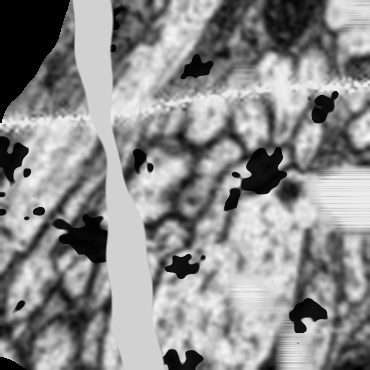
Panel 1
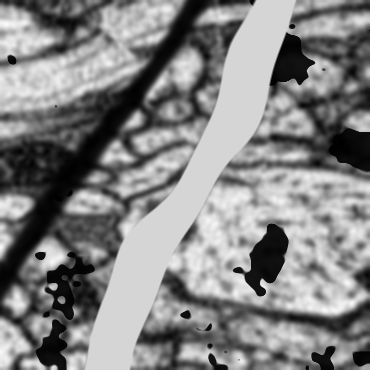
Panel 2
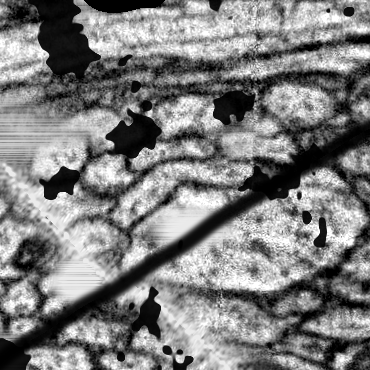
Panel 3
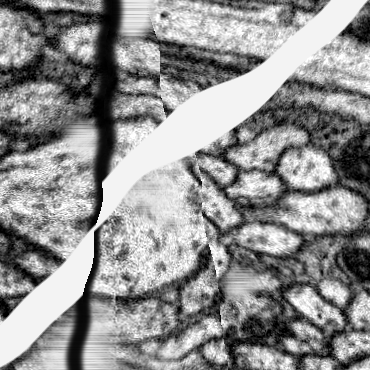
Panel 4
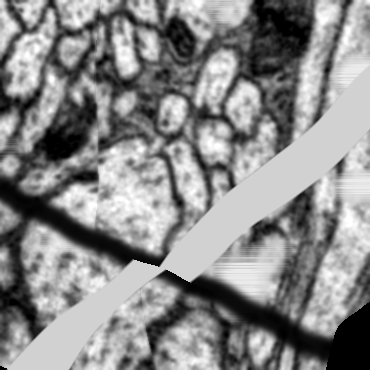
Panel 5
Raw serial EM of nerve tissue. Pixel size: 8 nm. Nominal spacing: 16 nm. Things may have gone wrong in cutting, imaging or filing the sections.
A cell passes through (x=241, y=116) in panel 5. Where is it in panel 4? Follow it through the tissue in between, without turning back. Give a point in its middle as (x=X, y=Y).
(x=302, y=168)

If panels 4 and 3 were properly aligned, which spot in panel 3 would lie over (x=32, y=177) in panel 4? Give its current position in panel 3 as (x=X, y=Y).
(x=309, y=196)

